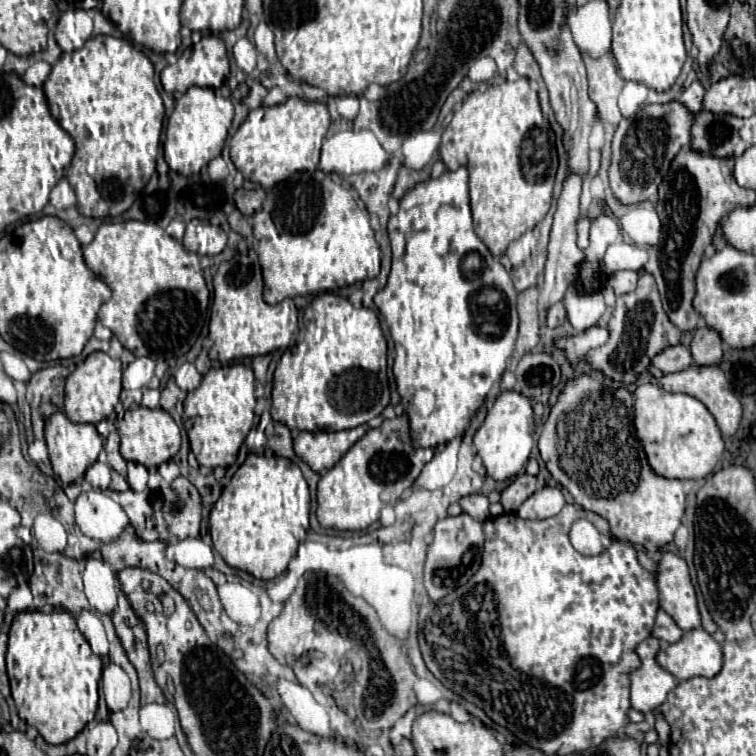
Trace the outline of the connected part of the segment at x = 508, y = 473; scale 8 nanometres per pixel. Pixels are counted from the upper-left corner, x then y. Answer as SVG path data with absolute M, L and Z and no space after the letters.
M503 391L493 407L487 411L483 425L477 429L473 443L477 447L477 455L483 459L483 467L487 475L495 481L505 481L515 477L525 463L529 461L529 453L533 447L533 407L531 401L515 391Z

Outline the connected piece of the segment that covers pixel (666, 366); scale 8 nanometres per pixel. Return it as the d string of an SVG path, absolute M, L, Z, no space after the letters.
M675 345L675 347L667 347L661 355L657 355L653 359L653 367L657 367L661 373L679 373L683 369L689 369L693 365L691 353L687 347L683 345Z

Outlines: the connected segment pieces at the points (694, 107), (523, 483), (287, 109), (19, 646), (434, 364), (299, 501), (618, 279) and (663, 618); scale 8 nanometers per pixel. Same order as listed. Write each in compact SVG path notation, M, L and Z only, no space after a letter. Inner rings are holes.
M693 81L691 87L687 87L687 89L681 93L679 103L685 105L685 107L689 109L689 113L699 113L699 111L703 109L703 95L705 95L705 91L703 91L701 83L699 83L699 81Z
M523 473L517 475L515 481L501 493L501 505L505 507L505 513L517 513L519 505L531 497L531 493L535 493L537 489L537 479Z
M289 97L281 105L257 107L249 111L247 119L231 139L231 161L245 179L259 183L265 189L287 179L295 171L315 171L319 165L321 141L327 135L329 123L329 111L319 101Z
M21 611L13 619L7 649L7 675L19 717L33 723L51 745L73 739L93 721L99 699L101 657L93 655L87 639L67 611Z
M459 167L457 171L445 169L441 177L431 177L411 187L399 201L399 211L389 217L387 231L391 239L393 265L385 289L381 289L373 301L387 321L395 341L393 375L397 379L401 401L407 407L413 445L437 447L449 443L469 427L471 413L481 405L495 379L505 371L517 337L517 291L505 267L495 261L485 243L475 235L465 167ZM491 289L497 289L501 295L497 295L497 299L485 299L485 293L491 297ZM417 389L429 389L437 399L435 409L427 417L421 417L411 409L413 393Z
M249 455L211 509L209 533L213 545L227 565L247 571L255 579L273 579L287 569L299 541L305 539L309 529L309 501L307 481L293 461Z
M619 271L619 273L613 273L609 277L609 283L611 283L615 295L625 295L625 293L631 293L635 289L637 277L639 277L637 271Z
M659 609L655 627L653 627L653 637L661 639L663 643L675 643L675 641L681 641L683 629L679 629L679 625L675 625L671 615L667 615L667 613L663 613L663 609Z

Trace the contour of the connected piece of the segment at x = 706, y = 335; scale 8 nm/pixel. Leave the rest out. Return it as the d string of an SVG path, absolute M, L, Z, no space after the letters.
M697 329L691 341L691 353L695 359L695 365L709 367L719 365L723 359L723 345L721 337L713 329Z

